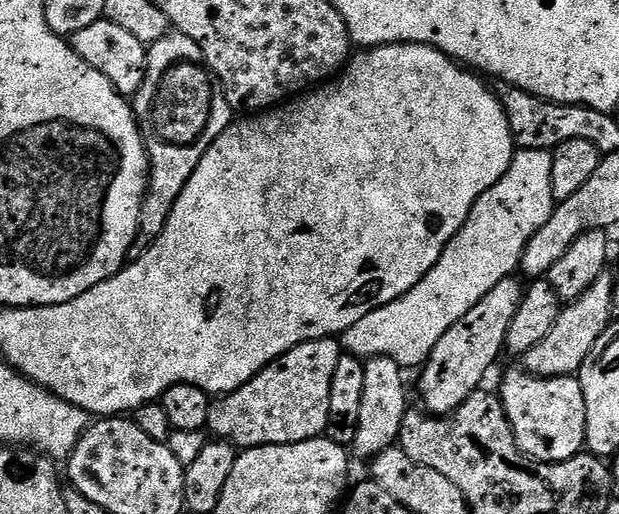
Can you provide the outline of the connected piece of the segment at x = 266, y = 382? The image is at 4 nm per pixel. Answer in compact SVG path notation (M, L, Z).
M337 337L321 338L300 344L272 364L268 364L248 384L221 395L210 407L208 430L215 439L231 442L235 448L251 446L291 446L304 440L323 437L328 424L328 396L332 396L332 376L340 364L344 347Z

